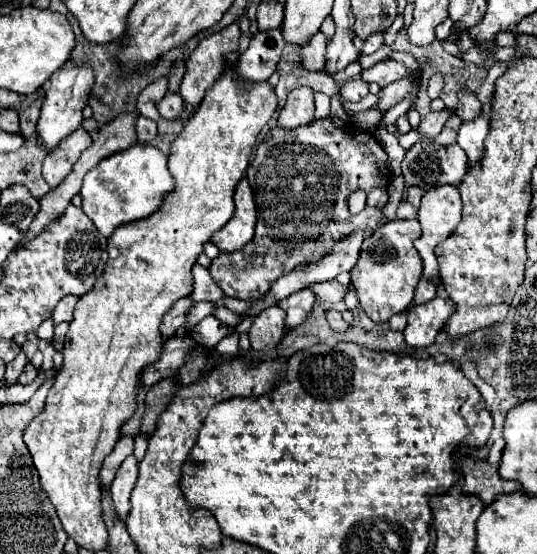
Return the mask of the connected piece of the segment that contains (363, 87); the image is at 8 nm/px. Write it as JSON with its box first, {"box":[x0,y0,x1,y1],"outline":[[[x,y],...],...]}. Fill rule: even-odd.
{"box":[340,77,368,103],"outline":[[[356,77],[356,79],[350,79],[348,83],[342,85],[340,95],[342,95],[342,99],[346,99],[346,101],[350,101],[350,103],[362,101],[362,99],[368,95],[368,83],[360,81],[358,77]]]}

